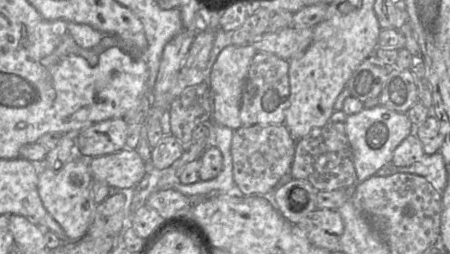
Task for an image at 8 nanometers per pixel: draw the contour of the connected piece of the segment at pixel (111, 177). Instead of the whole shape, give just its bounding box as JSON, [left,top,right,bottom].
[88,148,147,188]

